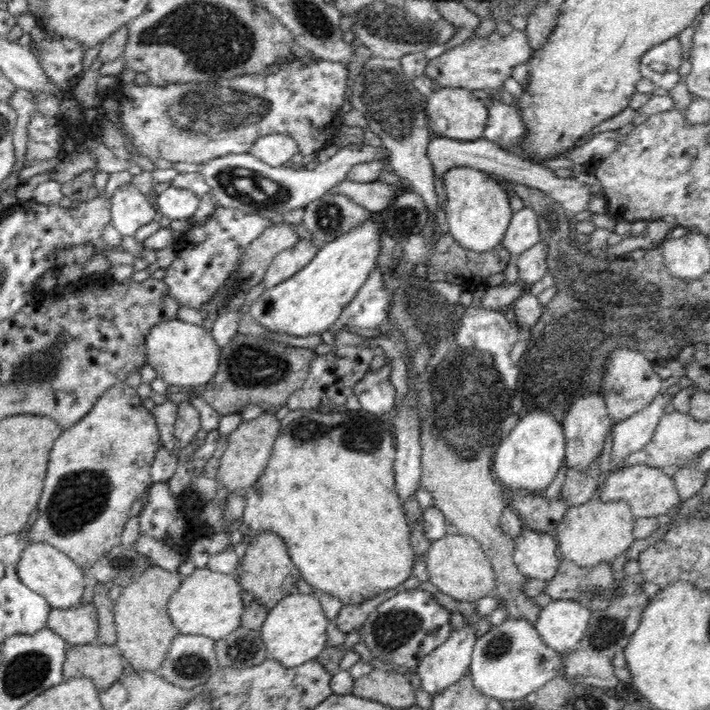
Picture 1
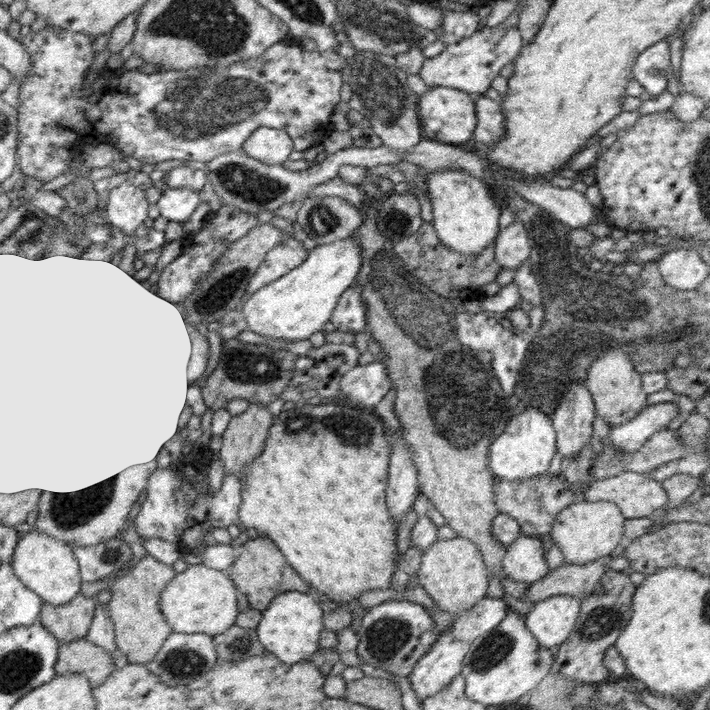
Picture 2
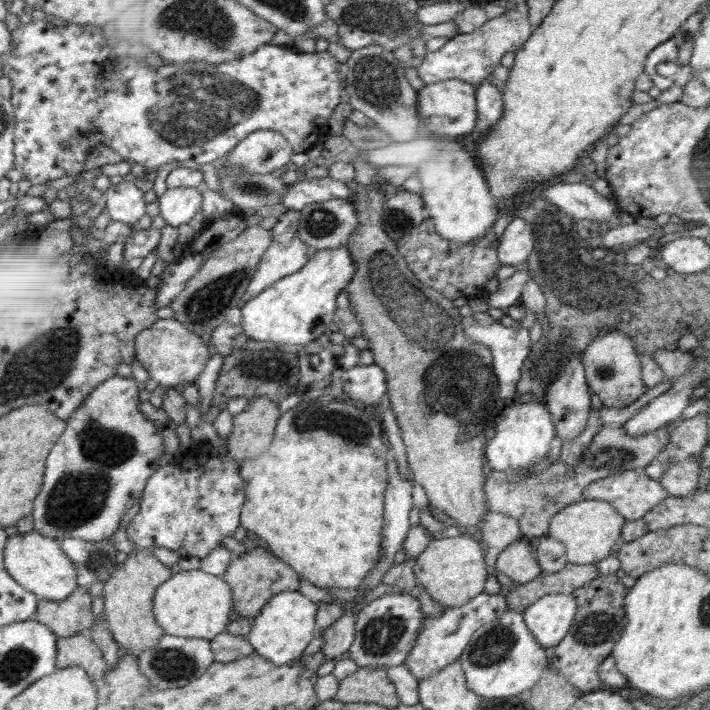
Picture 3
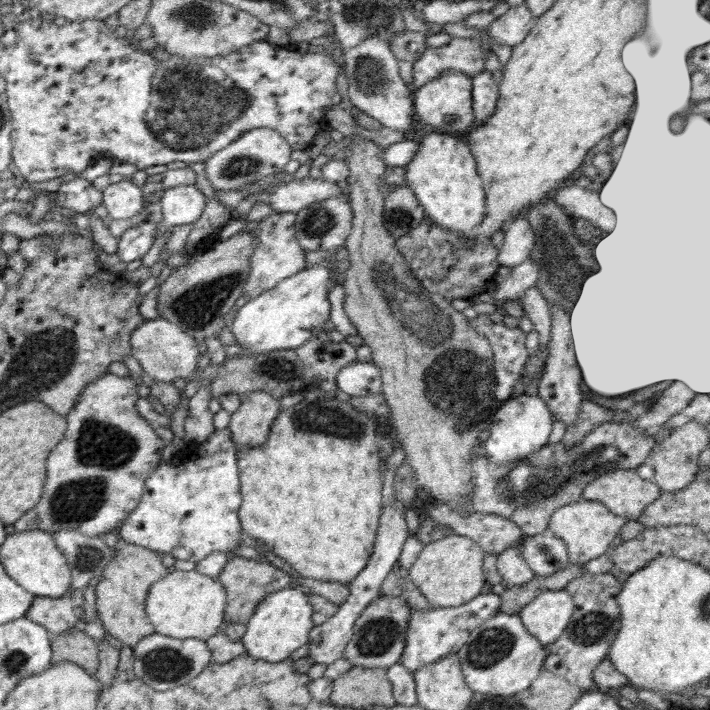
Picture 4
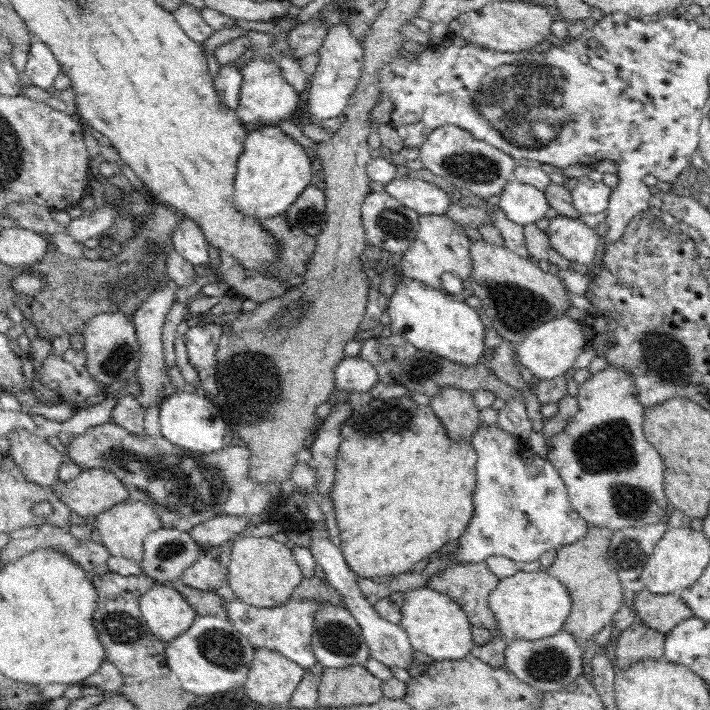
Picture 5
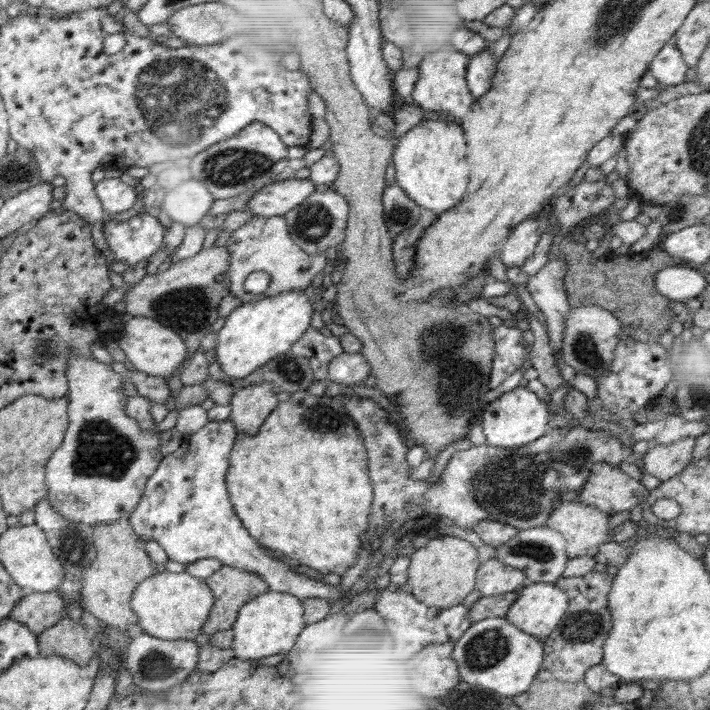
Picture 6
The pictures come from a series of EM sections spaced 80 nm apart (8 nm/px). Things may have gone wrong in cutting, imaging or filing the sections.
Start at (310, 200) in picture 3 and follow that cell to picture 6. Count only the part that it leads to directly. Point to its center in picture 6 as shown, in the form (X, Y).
(277, 199)

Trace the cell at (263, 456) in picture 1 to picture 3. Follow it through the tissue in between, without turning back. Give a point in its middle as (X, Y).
(252, 431)

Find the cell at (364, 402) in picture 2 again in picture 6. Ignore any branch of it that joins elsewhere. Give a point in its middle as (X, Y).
(353, 369)

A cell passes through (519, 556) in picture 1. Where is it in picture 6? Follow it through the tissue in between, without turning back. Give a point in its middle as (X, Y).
(494, 579)

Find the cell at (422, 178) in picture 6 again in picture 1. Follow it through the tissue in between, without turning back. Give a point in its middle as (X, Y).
(479, 209)

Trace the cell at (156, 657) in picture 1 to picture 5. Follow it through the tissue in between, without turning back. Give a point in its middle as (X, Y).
(595, 591)

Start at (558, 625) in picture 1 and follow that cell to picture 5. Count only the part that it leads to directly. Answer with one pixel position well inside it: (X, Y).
(165, 614)

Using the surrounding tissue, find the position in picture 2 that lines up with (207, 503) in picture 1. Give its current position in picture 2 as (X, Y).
(204, 497)

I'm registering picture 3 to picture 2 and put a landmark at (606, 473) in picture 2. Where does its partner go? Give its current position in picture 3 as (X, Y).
(608, 470)

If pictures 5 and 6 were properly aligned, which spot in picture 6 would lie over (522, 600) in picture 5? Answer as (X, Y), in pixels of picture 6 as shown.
(187, 600)

